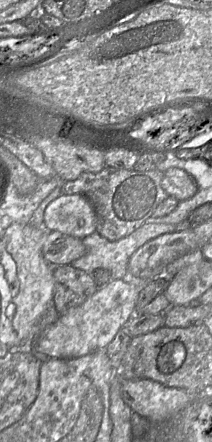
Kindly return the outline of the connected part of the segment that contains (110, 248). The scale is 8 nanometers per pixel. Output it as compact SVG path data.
M145 222L131 234L115 241L111 241L101 236L97 231L84 237L83 244L86 247L86 253L82 257L74 260L70 265L91 274L95 269L102 268L111 272L112 279L122 279L128 273L128 263L130 257L142 245L151 239L166 233L173 233L176 231L176 225L166 223Z

